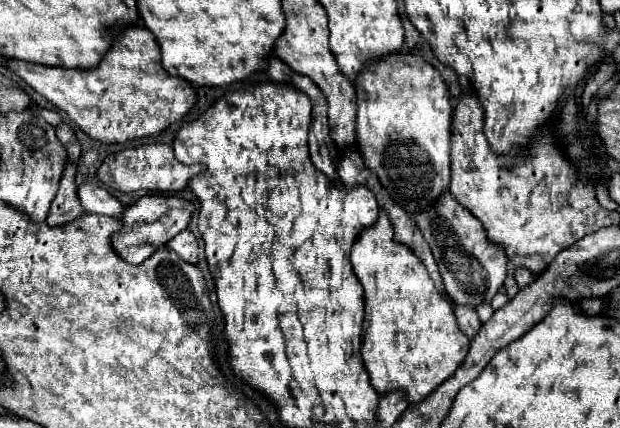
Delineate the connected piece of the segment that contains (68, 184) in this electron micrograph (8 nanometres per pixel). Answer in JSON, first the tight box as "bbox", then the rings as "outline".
{"bbox":[46,167,84,227],"outline":[[[66,167],[64,175],[60,179],[60,189],[58,195],[54,197],[54,203],[50,207],[50,215],[46,219],[46,223],[50,227],[58,227],[58,225],[66,225],[74,219],[78,219],[80,215],[84,215],[80,203],[78,203],[78,195],[76,195],[76,167]]]}

